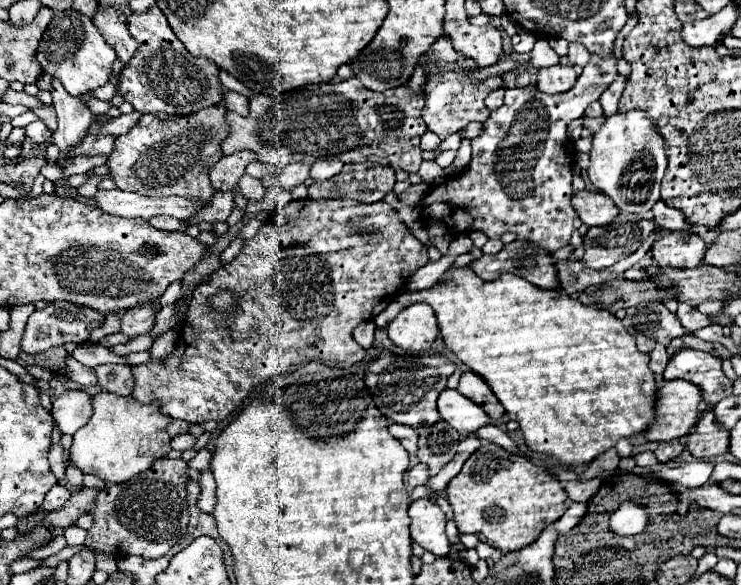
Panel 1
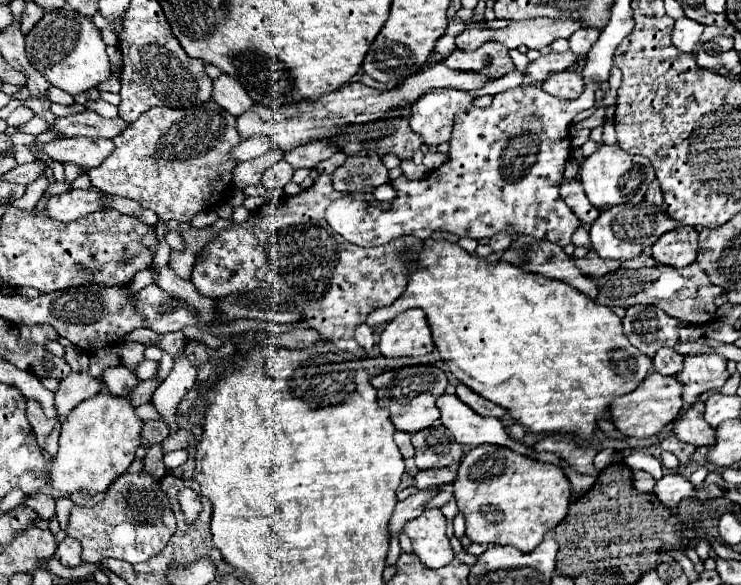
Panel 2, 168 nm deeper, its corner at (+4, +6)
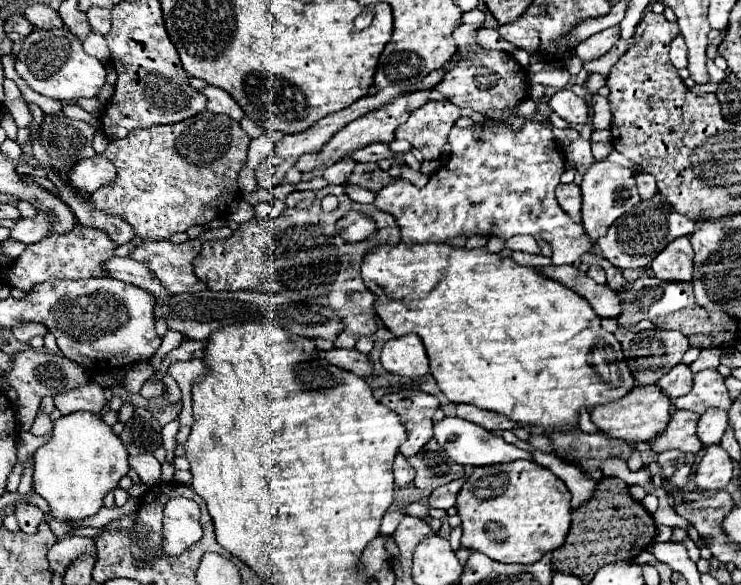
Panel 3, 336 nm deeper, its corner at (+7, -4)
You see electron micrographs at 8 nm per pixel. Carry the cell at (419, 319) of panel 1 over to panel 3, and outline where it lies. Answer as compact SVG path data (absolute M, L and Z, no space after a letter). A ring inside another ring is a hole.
M416 334L388 340L382 348L382 366L398 376L424 376L428 374L428 356L422 340Z

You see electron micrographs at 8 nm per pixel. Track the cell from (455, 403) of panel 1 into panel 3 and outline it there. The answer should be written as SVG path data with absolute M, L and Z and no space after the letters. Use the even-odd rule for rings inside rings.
M444 418L440 422L434 424L434 438L436 442L448 452L448 456L462 464L462 466L490 466L490 464L508 464L514 460L532 460L532 456L512 444L506 444L500 436L496 436L494 432L484 430L478 424L460 420L460 418Z

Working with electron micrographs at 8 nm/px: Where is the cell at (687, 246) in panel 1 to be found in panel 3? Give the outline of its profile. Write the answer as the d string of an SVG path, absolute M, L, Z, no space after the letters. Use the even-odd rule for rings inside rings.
M678 238L662 250L652 262L654 276L660 278L662 282L690 282L692 280L692 258L694 250L690 246L690 240Z

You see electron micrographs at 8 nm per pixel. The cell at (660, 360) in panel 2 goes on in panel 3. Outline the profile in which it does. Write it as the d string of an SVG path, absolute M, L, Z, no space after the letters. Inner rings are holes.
M678 364L666 376L660 378L658 386L662 394L668 396L670 400L680 398L692 390L692 370L686 364Z

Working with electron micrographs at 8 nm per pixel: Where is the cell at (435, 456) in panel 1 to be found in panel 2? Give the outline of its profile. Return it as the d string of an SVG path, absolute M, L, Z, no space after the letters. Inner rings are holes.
M443 426L425 428L413 434L411 442L415 446L415 464L419 470L451 466L461 458L461 444L457 444Z

